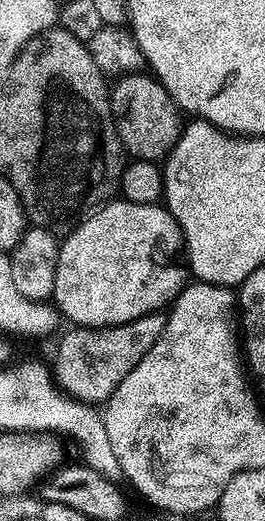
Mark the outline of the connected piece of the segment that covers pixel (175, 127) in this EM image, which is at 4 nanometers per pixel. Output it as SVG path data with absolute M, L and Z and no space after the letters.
M146 72L129 73L120 76L116 81L119 82L116 85L112 84L109 89L109 104L111 123L115 126L115 134L119 136L120 145L132 158L162 162L179 138L180 110L171 96L163 90L163 86L155 80L154 76Z

